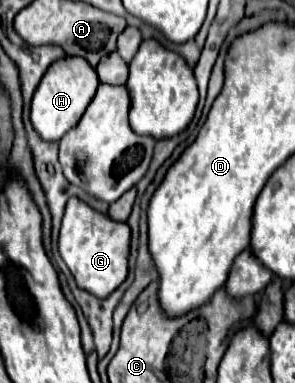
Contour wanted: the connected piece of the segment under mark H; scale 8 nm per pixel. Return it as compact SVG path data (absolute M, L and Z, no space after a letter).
M65 56L57 64L51 64L49 72L45 72L41 84L37 86L31 104L31 122L39 136L47 142L59 142L61 136L81 120L85 108L97 92L97 86L99 80L95 68L91 68L91 64L79 56Z

